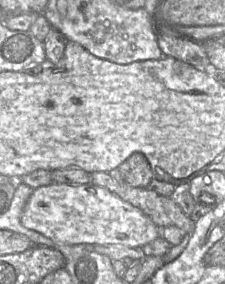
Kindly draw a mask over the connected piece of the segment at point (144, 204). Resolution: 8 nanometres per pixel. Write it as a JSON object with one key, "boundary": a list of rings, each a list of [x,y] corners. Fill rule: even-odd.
{"boundary":[[[107,172],[91,173],[90,183],[104,187],[122,200],[139,208],[158,228],[176,226],[183,233],[191,233],[194,223],[171,200],[146,188],[131,187],[126,182],[117,182]]]}

